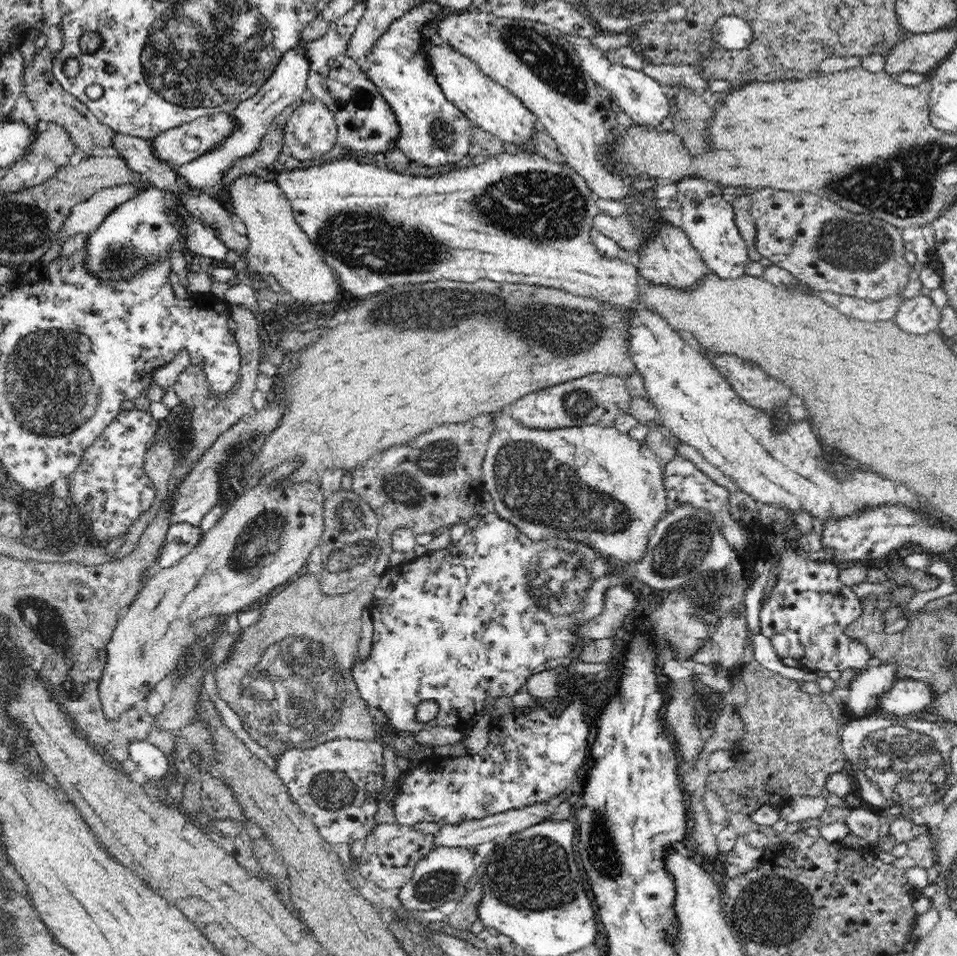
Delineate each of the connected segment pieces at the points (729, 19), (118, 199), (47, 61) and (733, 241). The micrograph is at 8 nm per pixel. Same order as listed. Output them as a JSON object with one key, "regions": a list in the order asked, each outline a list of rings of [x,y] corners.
{"regions":[[[[726,15],[713,24],[712,37],[724,49],[740,51],[752,44],[754,31],[752,25],[742,17]]],[[[138,184],[138,186],[124,185],[100,190],[99,194],[85,204],[80,204],[73,211],[72,217],[64,224],[61,235],[66,239],[80,232],[94,232],[114,213],[114,210],[133,200],[141,188],[141,184]]],[[[47,49],[42,50],[42,56],[35,58],[33,67],[26,70],[24,74],[27,94],[34,104],[37,117],[44,124],[53,123],[64,130],[68,139],[75,148],[80,148],[86,156],[101,156],[105,153],[113,152],[117,144],[116,130],[105,126],[102,121],[90,108],[80,101],[74,94],[64,89],[58,78],[54,75],[54,66],[52,59],[47,54]]],[[[696,173],[684,175],[674,180],[677,190],[675,199],[680,203],[682,211],[682,228],[696,247],[703,261],[721,277],[733,277],[744,273],[749,254],[740,229],[736,224],[736,208],[733,200],[724,194],[725,186],[720,181],[712,181]]]]}

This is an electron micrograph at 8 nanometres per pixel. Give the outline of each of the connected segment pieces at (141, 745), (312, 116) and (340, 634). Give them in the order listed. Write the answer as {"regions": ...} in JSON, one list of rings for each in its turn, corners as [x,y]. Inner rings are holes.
{"regions":[[[[148,741],[134,742],[130,746],[130,758],[136,764],[136,770],[140,770],[148,780],[164,780],[170,772],[170,756]]],[[[305,98],[299,103],[287,120],[284,142],[296,159],[321,162],[337,140],[335,117],[318,98]]],[[[303,573],[260,604],[263,610],[260,622],[244,628],[242,642],[236,644],[232,658],[215,671],[218,696],[234,711],[238,702],[242,704],[244,712],[237,714],[243,726],[250,724],[250,728],[244,729],[274,760],[278,761],[291,748],[310,750],[324,742],[340,739],[379,740],[375,737],[377,727],[370,713],[371,706],[362,697],[352,670],[359,662],[362,612],[372,604],[381,581],[381,574],[375,573],[351,593],[332,595],[323,590],[323,580],[318,575]],[[282,740],[291,741],[292,746],[286,742],[282,744]]]]}

